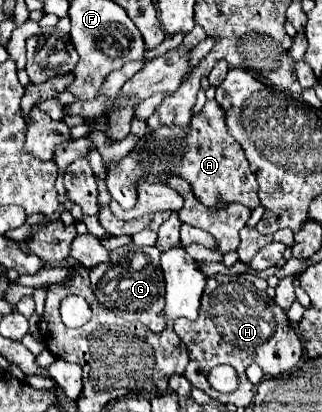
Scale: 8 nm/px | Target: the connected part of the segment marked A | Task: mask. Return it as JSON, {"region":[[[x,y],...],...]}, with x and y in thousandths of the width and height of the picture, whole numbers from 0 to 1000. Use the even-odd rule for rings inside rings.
{"region":[[[643,245],[630,269],[618,279],[599,279],[581,328],[568,328],[556,308],[488,313],[438,333],[401,381],[326,405],[339,468],[382,507],[407,507],[419,498],[425,439],[519,444],[537,425],[587,439],[618,488],[649,502],[755,493],[761,502],[792,507],[804,498],[798,434],[773,405],[773,391],[761,386],[748,352],[711,328],[699,308],[699,274],[674,255],[674,245]]]}

